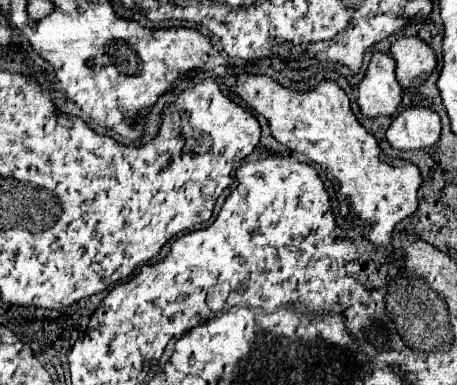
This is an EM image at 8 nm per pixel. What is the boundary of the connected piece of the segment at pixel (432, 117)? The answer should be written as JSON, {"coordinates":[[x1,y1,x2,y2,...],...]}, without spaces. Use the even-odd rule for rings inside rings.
{"coordinates":[[406,106,396,116,392,116,386,138,394,148,400,150,432,146,440,138,440,118,432,108]]}

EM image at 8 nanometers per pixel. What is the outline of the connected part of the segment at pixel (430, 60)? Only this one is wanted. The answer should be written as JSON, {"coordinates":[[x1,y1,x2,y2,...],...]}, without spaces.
{"coordinates":[[402,36,392,44,396,78,404,88,418,86,436,66,434,50,418,36]]}

